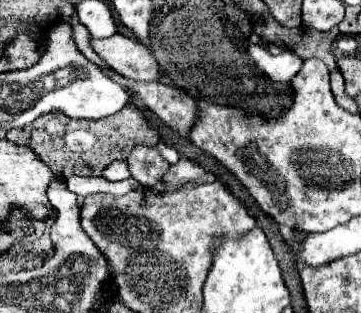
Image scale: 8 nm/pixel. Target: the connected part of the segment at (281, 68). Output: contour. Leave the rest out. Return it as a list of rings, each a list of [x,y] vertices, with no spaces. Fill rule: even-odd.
[[[248,42],[246,46],[248,46],[248,54],[256,62],[256,66],[276,82],[290,82],[296,76],[296,72],[302,68],[304,60],[290,50],[278,54],[278,56],[272,56],[268,50],[260,48],[258,44]]]

